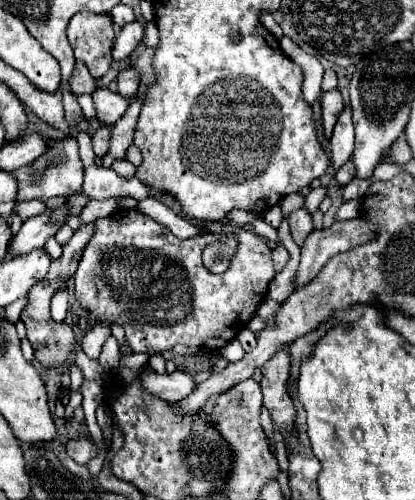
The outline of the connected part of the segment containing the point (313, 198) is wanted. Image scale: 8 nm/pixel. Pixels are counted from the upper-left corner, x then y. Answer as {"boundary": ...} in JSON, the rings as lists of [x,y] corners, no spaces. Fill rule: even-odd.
{"boundary":[[[321,186],[321,188],[315,188],[311,190],[307,196],[305,196],[305,210],[313,216],[317,210],[319,210],[319,204],[321,200],[327,196],[327,186]]]}

